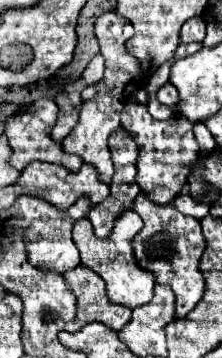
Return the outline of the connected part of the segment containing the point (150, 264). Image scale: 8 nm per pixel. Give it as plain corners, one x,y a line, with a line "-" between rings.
145,192
137,196
137,204
133,208
137,214
141,214
145,226
133,240
133,248
137,254
137,262
145,266
145,270
151,270
155,274
157,284
167,284
175,292
175,310
177,318
185,316
193,306
203,298
205,290
205,276
199,268
203,250
205,250
205,238
201,232
201,222
193,216
181,214
173,204
155,204

